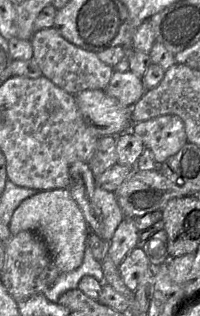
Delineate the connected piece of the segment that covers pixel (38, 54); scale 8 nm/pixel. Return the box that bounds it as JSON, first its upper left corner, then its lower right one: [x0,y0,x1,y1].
[31,28,115,94]

